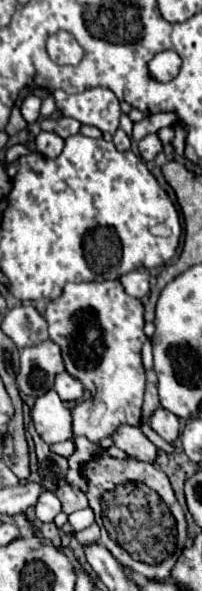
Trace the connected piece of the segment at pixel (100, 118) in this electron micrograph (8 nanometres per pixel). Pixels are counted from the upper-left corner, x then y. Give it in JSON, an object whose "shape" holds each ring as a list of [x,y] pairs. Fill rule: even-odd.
{"shape":[[[92,87],[74,95],[54,91],[52,97],[64,117],[72,117],[84,125],[92,125],[108,133],[118,129],[118,119],[122,115],[120,103],[116,95],[104,87]]]}

